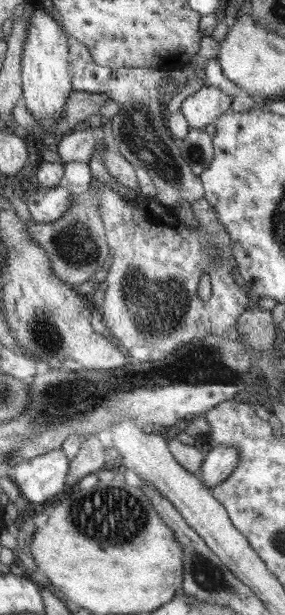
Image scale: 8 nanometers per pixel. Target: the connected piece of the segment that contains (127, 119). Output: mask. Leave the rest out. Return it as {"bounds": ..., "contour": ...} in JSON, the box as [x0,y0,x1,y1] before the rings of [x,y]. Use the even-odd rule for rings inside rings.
{"bounds":[70,40,204,209],"contour":[[[71,40],[70,58],[72,60],[71,74],[73,76],[73,90],[87,91],[90,93],[101,93],[108,96],[108,100],[114,100],[120,104],[119,113],[111,120],[114,146],[134,167],[145,168],[153,179],[157,193],[154,200],[164,207],[171,209],[181,202],[192,204],[204,197],[204,186],[202,180],[183,160],[179,146],[175,145],[175,139],[166,127],[165,105],[161,99],[163,89],[158,89],[163,78],[169,72],[155,68],[109,68],[99,66],[94,60],[93,54],[85,44]]]}

